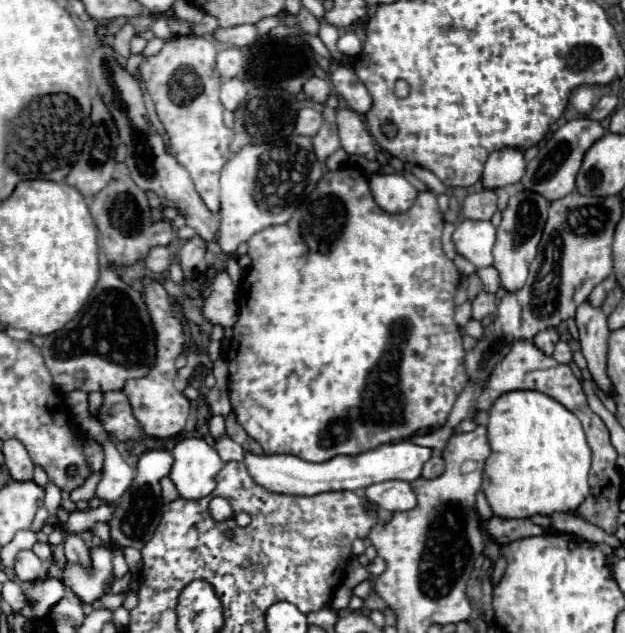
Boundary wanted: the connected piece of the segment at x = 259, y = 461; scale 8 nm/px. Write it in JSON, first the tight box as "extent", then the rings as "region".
{"extent":[242,441,434,497],"region":[[[400,441],[400,443],[378,445],[376,449],[370,449],[354,457],[348,455],[334,457],[324,463],[308,463],[294,455],[254,455],[246,451],[242,463],[250,471],[250,477],[260,487],[272,493],[312,497],[328,491],[358,491],[358,489],[366,489],[368,485],[390,481],[390,479],[400,479],[410,483],[420,477],[422,467],[428,461],[428,457],[432,457],[432,453],[434,451],[430,447],[422,447],[412,441]]]}

